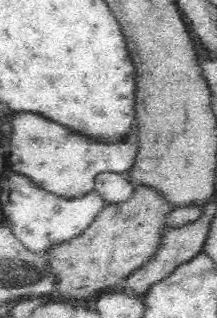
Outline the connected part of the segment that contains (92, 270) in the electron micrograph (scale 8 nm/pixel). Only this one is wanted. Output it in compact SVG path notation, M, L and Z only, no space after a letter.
M144 185L134 188L129 201L107 203L81 236L43 253L48 258L51 274L56 278L55 292L61 298L74 301L115 286L116 282L141 268L157 252L163 234L170 229L166 226L166 216L175 209L157 190Z

